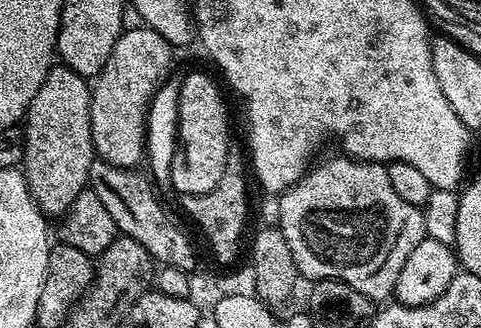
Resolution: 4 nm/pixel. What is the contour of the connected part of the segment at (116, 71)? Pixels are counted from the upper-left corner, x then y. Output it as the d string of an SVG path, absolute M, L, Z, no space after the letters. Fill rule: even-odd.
M129 27L121 32L118 42L114 42L114 50L110 50L110 58L106 58L106 66L100 71L100 75L95 77L94 83L91 85L90 122L92 123L95 155L115 168L129 170L135 169L136 163L145 159L145 120L148 117L148 107L157 88L169 75L172 68L170 67L172 55L174 55L174 49L171 44L166 42L166 38L159 36L150 27L139 27Z

